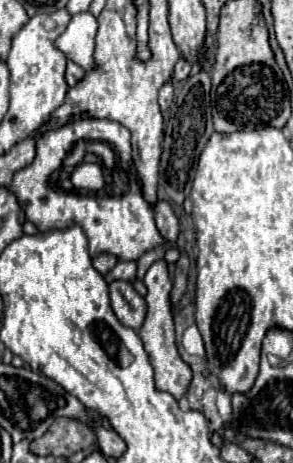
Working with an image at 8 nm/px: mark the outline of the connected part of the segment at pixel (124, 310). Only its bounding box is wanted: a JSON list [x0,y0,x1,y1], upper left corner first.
[109,280,147,330]

